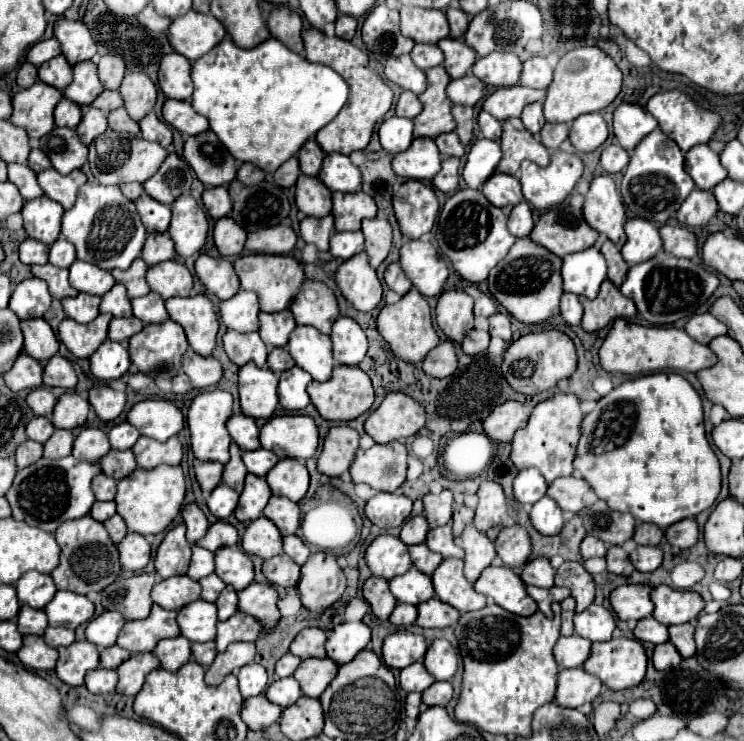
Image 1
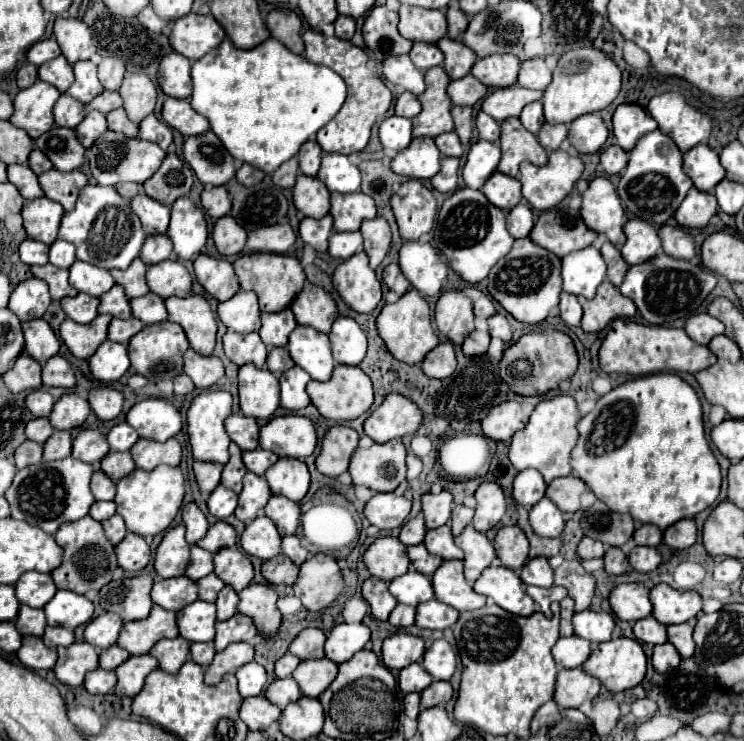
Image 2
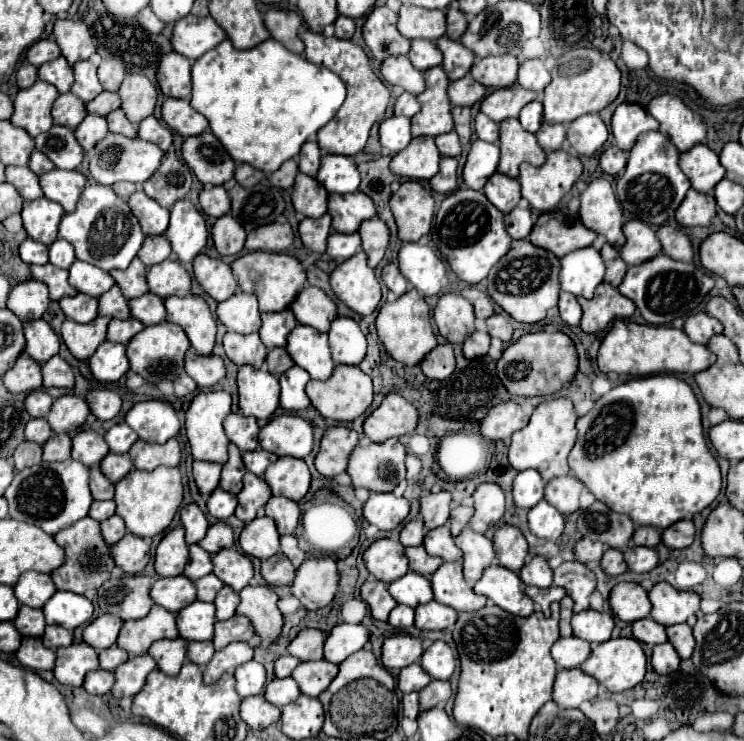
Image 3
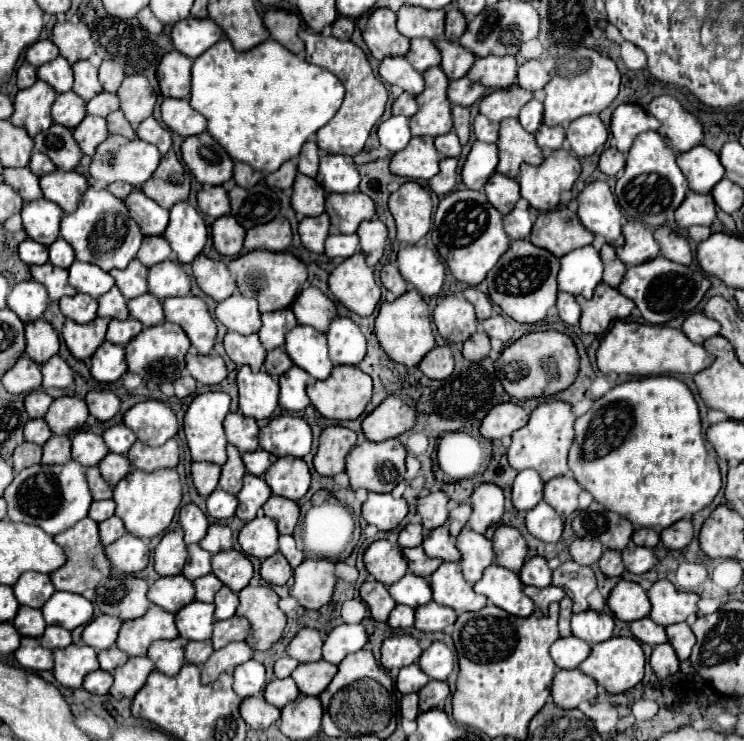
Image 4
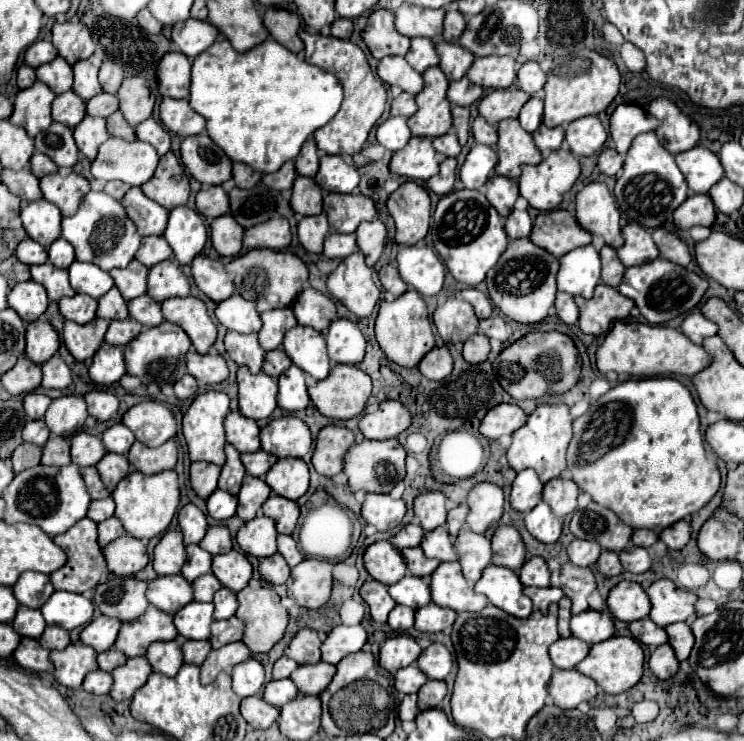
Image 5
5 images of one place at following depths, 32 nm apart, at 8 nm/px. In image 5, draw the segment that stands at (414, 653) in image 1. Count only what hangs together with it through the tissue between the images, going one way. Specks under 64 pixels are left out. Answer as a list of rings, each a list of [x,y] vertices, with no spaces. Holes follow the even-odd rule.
[[[406,634],[392,636],[380,648],[378,666],[382,670],[394,674],[394,670],[406,668],[412,662],[416,662],[416,658],[420,656],[420,652],[422,652],[422,648],[418,646],[418,642],[412,636],[406,636]]]

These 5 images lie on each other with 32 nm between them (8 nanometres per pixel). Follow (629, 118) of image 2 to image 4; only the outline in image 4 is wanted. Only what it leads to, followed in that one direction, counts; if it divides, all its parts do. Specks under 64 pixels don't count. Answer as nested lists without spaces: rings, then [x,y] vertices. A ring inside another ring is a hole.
[[[620,104],[612,114],[610,132],[616,140],[616,148],[620,152],[628,152],[638,134],[648,132],[648,130],[656,130],[658,126],[660,126],[660,122],[656,118],[652,118],[648,112],[644,112],[642,106]]]

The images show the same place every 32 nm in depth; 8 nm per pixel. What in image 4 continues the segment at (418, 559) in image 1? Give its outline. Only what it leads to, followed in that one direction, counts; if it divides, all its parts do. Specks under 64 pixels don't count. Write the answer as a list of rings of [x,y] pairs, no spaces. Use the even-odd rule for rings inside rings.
[[[422,546],[404,548],[402,554],[404,554],[404,558],[408,560],[408,570],[410,570],[412,574],[422,576],[422,578],[428,578],[428,576],[442,564],[442,560],[426,556],[426,552],[422,550]]]

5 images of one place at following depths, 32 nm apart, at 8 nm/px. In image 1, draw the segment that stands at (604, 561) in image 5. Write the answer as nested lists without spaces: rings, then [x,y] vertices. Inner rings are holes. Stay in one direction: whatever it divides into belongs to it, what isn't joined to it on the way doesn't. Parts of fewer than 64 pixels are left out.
[[[610,546],[608,548],[606,564],[608,564],[608,572],[612,572],[612,574],[628,574],[632,570],[630,558],[620,546]]]

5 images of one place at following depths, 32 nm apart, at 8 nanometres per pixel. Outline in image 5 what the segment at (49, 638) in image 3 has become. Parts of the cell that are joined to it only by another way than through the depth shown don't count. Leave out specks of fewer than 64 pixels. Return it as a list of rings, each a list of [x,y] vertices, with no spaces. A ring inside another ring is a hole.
[[[46,626],[44,634],[40,636],[40,646],[44,646],[46,650],[64,650],[68,644],[70,634],[60,626]]]

